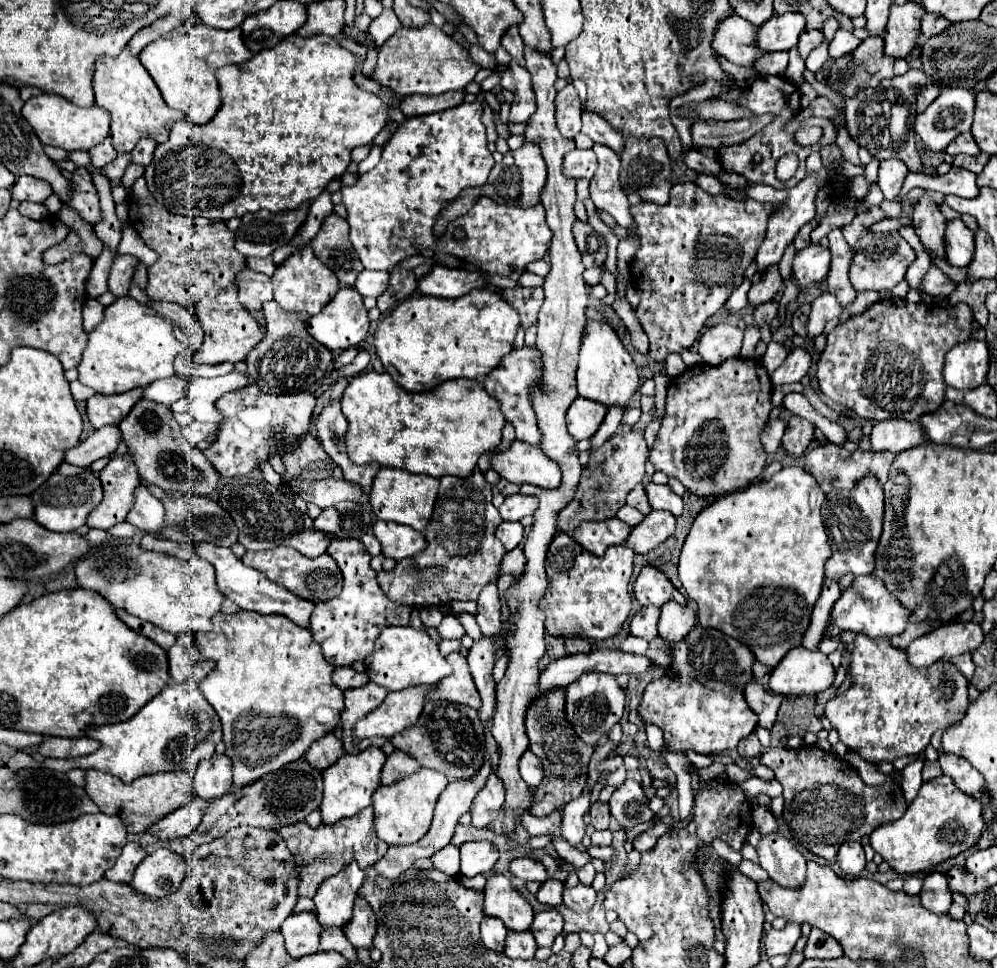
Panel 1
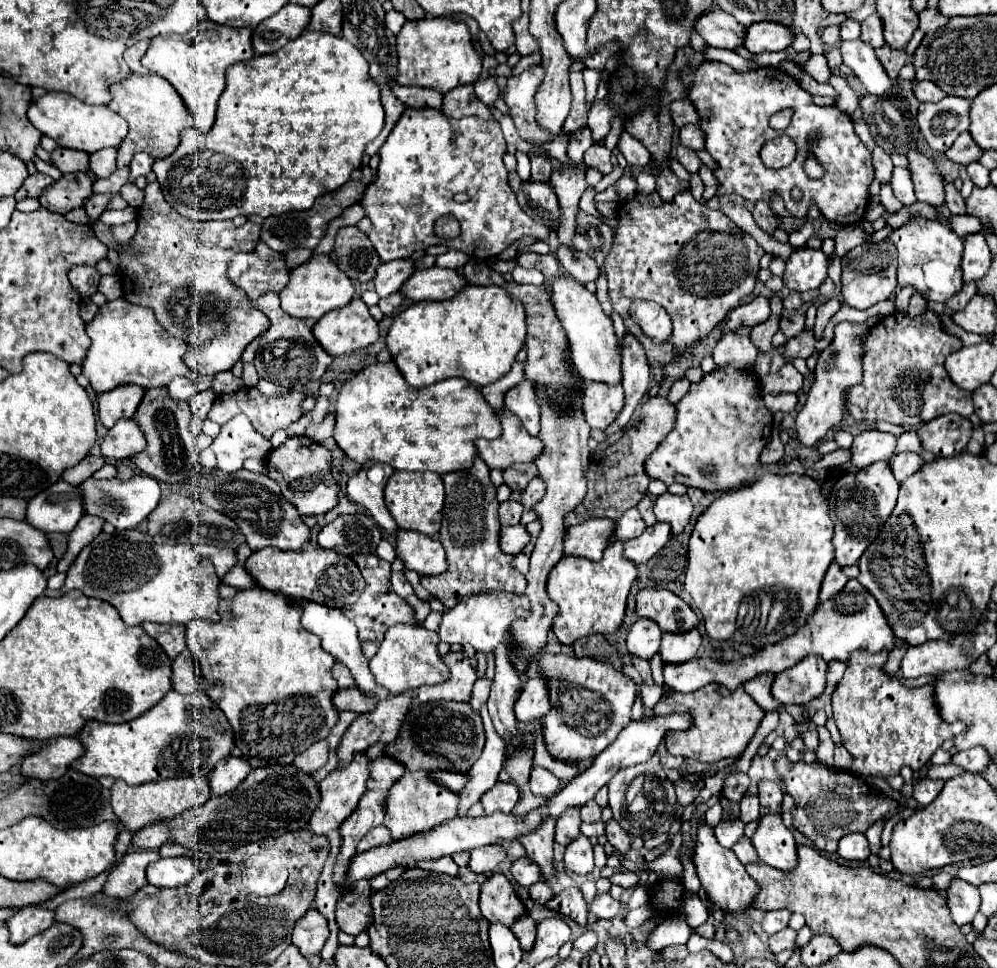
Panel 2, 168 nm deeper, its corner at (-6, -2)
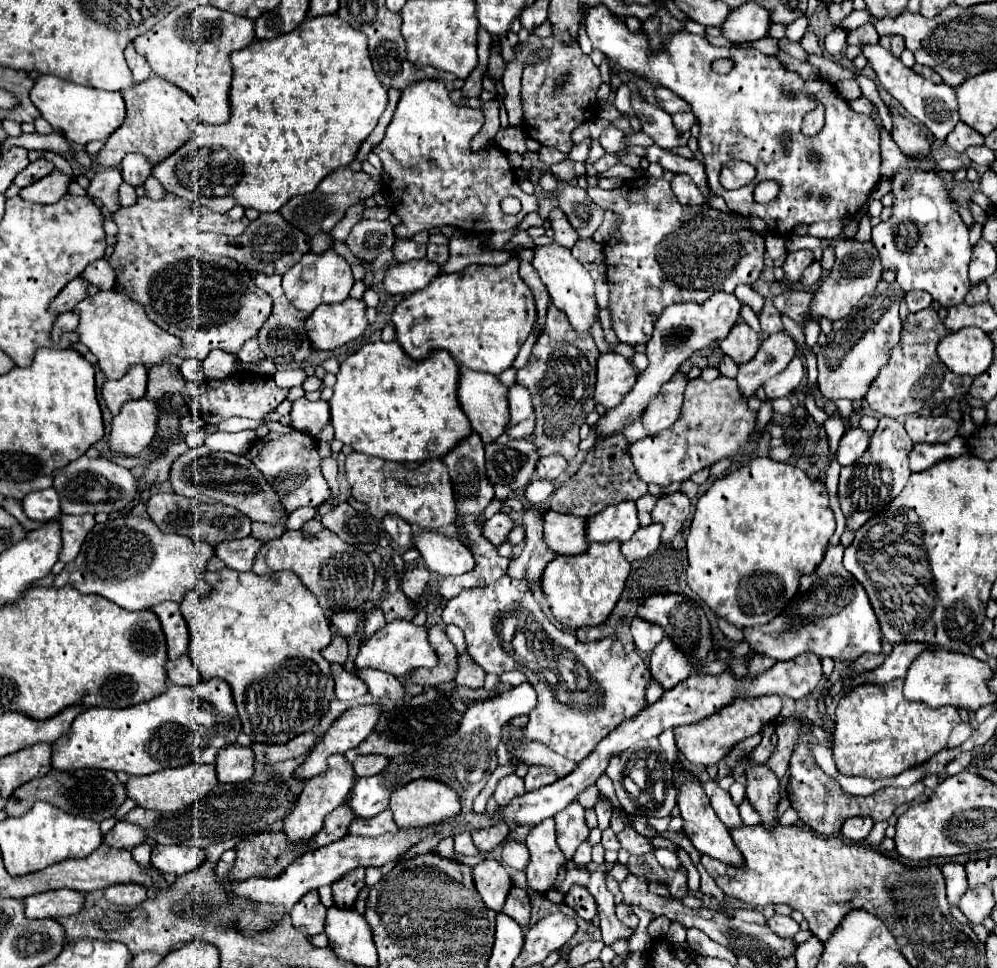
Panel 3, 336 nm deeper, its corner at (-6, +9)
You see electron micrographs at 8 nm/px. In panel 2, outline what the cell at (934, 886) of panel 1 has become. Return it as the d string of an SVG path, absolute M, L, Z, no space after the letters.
M953 879L947 889L947 905L951 909L953 921L961 927L965 923L971 923L975 913L979 911L979 893L963 879Z

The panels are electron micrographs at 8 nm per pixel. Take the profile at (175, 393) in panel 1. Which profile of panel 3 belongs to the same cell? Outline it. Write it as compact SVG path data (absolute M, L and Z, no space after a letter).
M193 358L183 360L183 364L181 364L181 374L183 374L185 380L189 380L189 382L199 382L199 380L205 378L201 362L199 362L199 360L193 360Z

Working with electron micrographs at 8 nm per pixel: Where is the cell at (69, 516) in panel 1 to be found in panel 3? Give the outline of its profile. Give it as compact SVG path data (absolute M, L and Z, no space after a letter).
M53 488L47 490L37 490L37 492L29 492L23 498L23 510L31 520L37 522L47 522L47 520L55 520L61 516L61 508L59 508L59 496Z

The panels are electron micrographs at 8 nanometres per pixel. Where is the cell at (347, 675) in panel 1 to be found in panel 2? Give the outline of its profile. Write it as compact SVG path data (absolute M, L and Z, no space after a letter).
M335 663L335 665L333 665L333 677L337 679L337 683L339 683L341 689L355 685L355 679L353 679L351 671L349 671L343 663Z

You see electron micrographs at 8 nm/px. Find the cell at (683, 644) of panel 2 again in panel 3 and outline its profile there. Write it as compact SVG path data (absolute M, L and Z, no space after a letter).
M665 638L651 652L649 670L653 680L657 680L665 690L669 690L693 674L693 660L689 660L683 652L675 648L669 638Z

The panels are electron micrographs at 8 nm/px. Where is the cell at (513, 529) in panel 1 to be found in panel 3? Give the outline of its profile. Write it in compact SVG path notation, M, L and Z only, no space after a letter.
M497 512L491 520L485 520L483 526L481 526L481 534L495 546L503 544L509 530L513 528L513 520L507 516L507 514L501 514Z

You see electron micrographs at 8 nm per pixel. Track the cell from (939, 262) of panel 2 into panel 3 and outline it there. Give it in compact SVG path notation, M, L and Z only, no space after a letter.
M901 168L891 176L893 216L873 228L871 242L877 246L883 270L895 270L905 292L927 290L941 306L963 304L969 282L969 228L959 216L957 202L945 188L945 180L935 170Z

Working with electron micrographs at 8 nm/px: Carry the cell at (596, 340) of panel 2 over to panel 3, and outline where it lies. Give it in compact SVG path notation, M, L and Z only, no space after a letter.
M545 244L545 246L535 246L533 248L533 262L535 270L539 272L543 284L547 286L551 294L551 302L567 314L569 322L577 332L589 332L589 326L597 318L597 302L595 302L595 288L593 288L593 278L589 276L587 268L577 262L571 254L569 248L561 244Z

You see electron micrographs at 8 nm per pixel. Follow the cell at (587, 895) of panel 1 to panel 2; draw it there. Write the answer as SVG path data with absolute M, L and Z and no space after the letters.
M597 893L593 897L591 903L587 903L587 909L589 913L593 913L597 919L613 919L619 911L621 911L621 905L619 901L615 901L609 893Z

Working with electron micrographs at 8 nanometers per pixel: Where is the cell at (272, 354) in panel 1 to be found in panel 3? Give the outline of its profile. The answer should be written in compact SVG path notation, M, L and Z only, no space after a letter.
M255 274L253 276L253 282L257 288L265 290L271 298L273 298L273 312L271 316L265 320L263 328L259 330L259 344L261 344L261 350L265 352L267 360L271 360L273 364L291 364L291 362L305 362L311 354L311 344L307 340L307 334L305 334L305 318L307 314L293 308L293 304L287 300L287 296L283 294L283 288L281 288L281 276L265 276L265 274Z

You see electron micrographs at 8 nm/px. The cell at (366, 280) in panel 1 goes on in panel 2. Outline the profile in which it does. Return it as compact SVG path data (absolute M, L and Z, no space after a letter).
M399 259L393 263L381 263L375 271L373 285L379 297L387 297L393 291L399 291L401 285L413 275L413 261L411 259Z

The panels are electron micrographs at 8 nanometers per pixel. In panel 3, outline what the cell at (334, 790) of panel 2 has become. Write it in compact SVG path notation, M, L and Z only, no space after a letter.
M333 754L327 760L327 770L309 778L305 782L303 792L299 794L293 812L289 812L289 816L283 820L283 832L287 836L287 840L291 844L303 844L309 842L321 828L323 828L323 820L329 812L333 812L337 806L341 806L345 802L345 796L349 794L351 786L353 786L353 766L345 760L343 754Z

